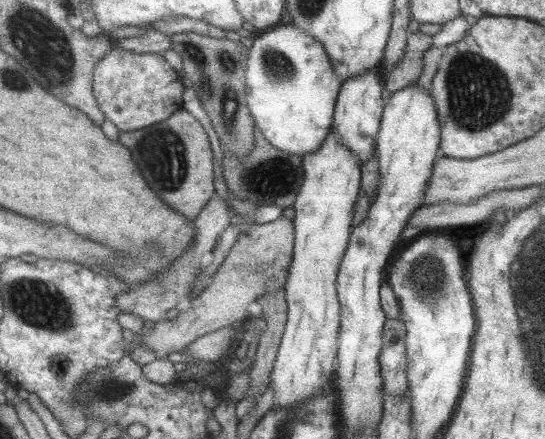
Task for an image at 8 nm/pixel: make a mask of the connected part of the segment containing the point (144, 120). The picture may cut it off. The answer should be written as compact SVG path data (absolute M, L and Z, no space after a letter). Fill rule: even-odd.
M113 45L113 49L97 63L93 74L93 91L97 98L100 110L110 122L114 123L120 131L128 132L155 125L170 118L172 113L183 108L182 93L184 84L182 77L166 59L162 53L132 52L122 50L119 46Z

